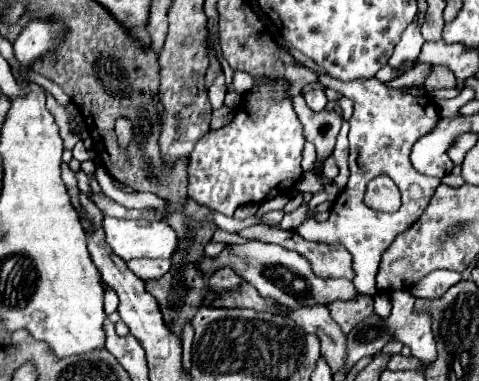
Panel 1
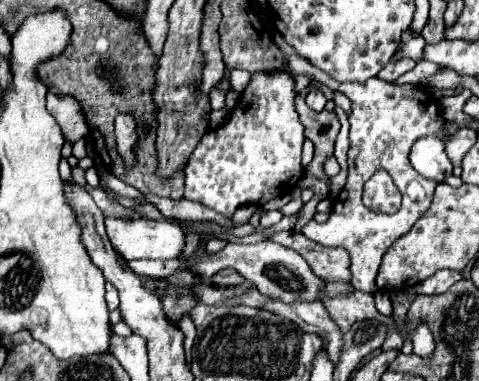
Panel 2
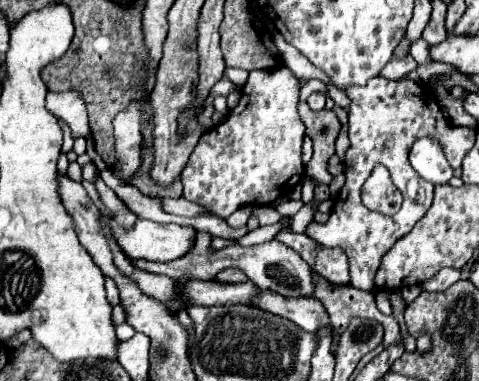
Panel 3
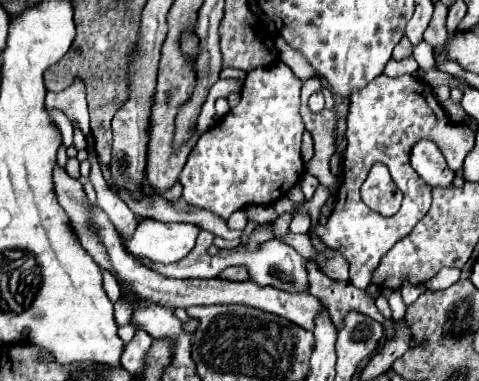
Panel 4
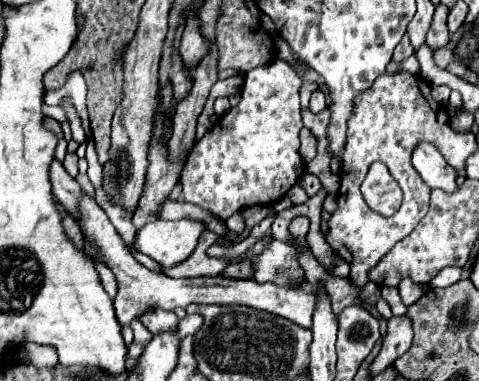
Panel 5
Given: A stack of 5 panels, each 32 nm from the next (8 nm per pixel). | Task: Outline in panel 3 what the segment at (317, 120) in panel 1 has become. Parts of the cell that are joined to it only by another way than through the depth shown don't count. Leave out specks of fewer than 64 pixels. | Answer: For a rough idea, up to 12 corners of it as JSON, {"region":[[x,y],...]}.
{"region":[[300,104],[306,134],[314,142],[306,175],[329,185],[338,116]]}

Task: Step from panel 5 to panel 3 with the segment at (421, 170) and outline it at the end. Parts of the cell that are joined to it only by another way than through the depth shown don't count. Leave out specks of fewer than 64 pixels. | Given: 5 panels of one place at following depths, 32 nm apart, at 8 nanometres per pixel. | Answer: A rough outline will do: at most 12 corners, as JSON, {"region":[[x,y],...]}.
{"region":[[420,138],[410,164],[426,182],[448,184],[454,176],[440,144]]}

